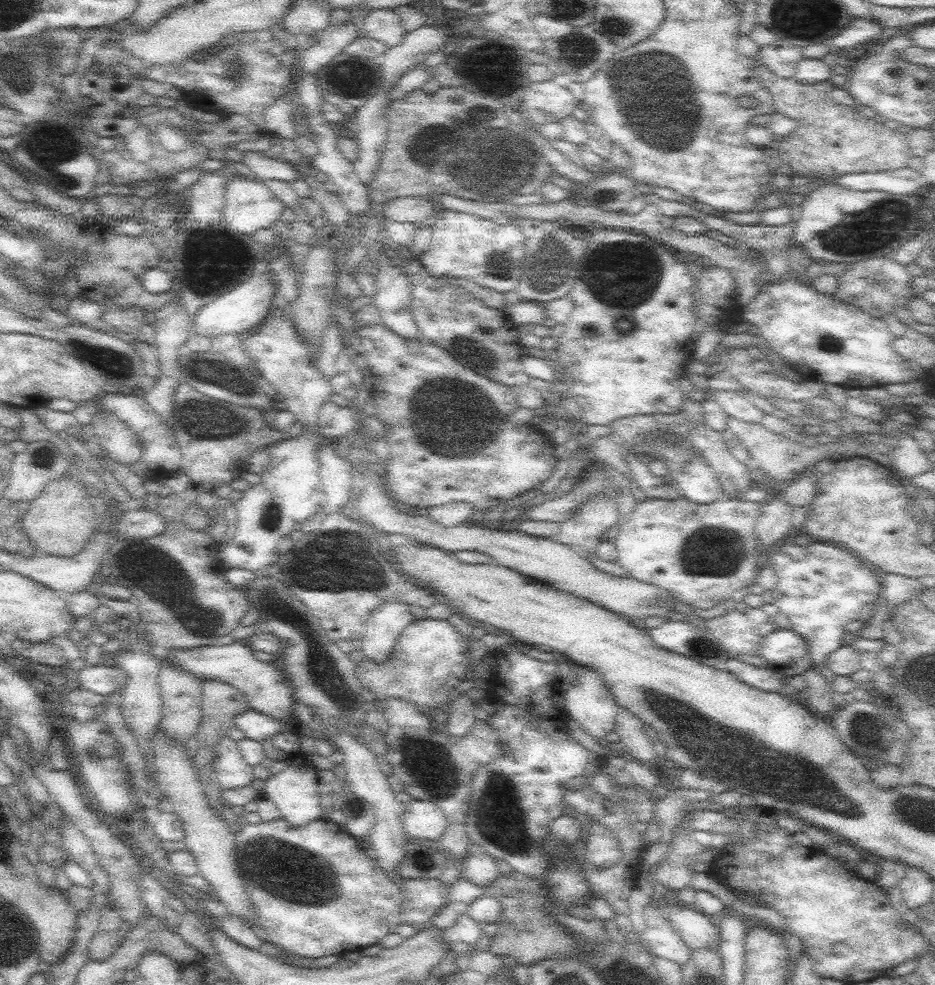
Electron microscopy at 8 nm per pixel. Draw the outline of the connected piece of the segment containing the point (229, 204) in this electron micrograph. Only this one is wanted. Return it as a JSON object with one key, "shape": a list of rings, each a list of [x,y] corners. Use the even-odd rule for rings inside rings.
{"shape":[[[244,176],[231,180],[226,185],[225,207],[223,215],[227,226],[240,235],[254,236],[255,232],[271,226],[280,226],[280,216],[285,204],[274,195],[274,192],[255,176]]]}

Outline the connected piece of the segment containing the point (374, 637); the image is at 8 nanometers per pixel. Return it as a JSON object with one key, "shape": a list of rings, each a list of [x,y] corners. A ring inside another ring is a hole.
{"shape":[[[386,602],[380,608],[376,608],[372,612],[372,616],[368,617],[365,624],[364,636],[357,645],[363,651],[364,658],[373,660],[378,664],[387,661],[388,657],[392,654],[396,641],[400,638],[402,632],[404,632],[404,628],[408,628],[412,624],[412,621],[416,620],[413,615],[413,609],[413,606],[404,604],[404,602]]]}

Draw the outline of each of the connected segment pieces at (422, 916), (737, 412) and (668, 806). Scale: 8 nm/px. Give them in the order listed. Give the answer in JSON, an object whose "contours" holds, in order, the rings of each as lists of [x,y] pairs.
{"contours":[[[[282,817],[272,822],[261,821],[258,824],[242,822],[242,830],[236,833],[235,838],[237,869],[248,889],[252,904],[255,906],[257,912],[257,928],[263,929],[268,935],[266,936],[267,940],[285,952],[286,962],[290,962],[292,956],[330,961],[335,957],[343,957],[344,954],[350,952],[362,951],[362,949],[380,944],[384,936],[398,933],[398,926],[400,926],[400,924],[410,924],[418,931],[425,930],[433,926],[432,919],[438,912],[441,912],[441,908],[448,902],[451,886],[442,883],[440,879],[415,878],[404,879],[403,887],[400,888],[399,884],[395,883],[395,880],[378,864],[378,862],[376,862],[376,860],[370,859],[366,855],[365,848],[359,848],[356,842],[357,839],[354,838],[344,826],[324,817],[306,826],[290,826],[290,823]]],[[[715,390],[707,395],[716,400],[727,415],[750,424],[760,423],[765,414],[752,401],[739,395],[738,391]]],[[[671,789],[664,800],[656,803],[655,817],[660,825],[661,837],[658,844],[664,844],[664,850],[669,848],[675,827],[682,820],[688,803],[698,803],[700,800],[712,798],[710,791],[702,789]]]]}

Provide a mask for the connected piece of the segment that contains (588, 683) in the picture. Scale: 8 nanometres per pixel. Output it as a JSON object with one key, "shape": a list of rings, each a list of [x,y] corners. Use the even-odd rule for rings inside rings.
{"shape":[[[587,666],[576,668],[576,678],[572,686],[562,695],[565,698],[565,715],[568,718],[577,720],[579,726],[597,741],[600,738],[613,739],[615,720],[621,706],[618,706],[616,699],[605,685],[605,680],[599,672]]]}

